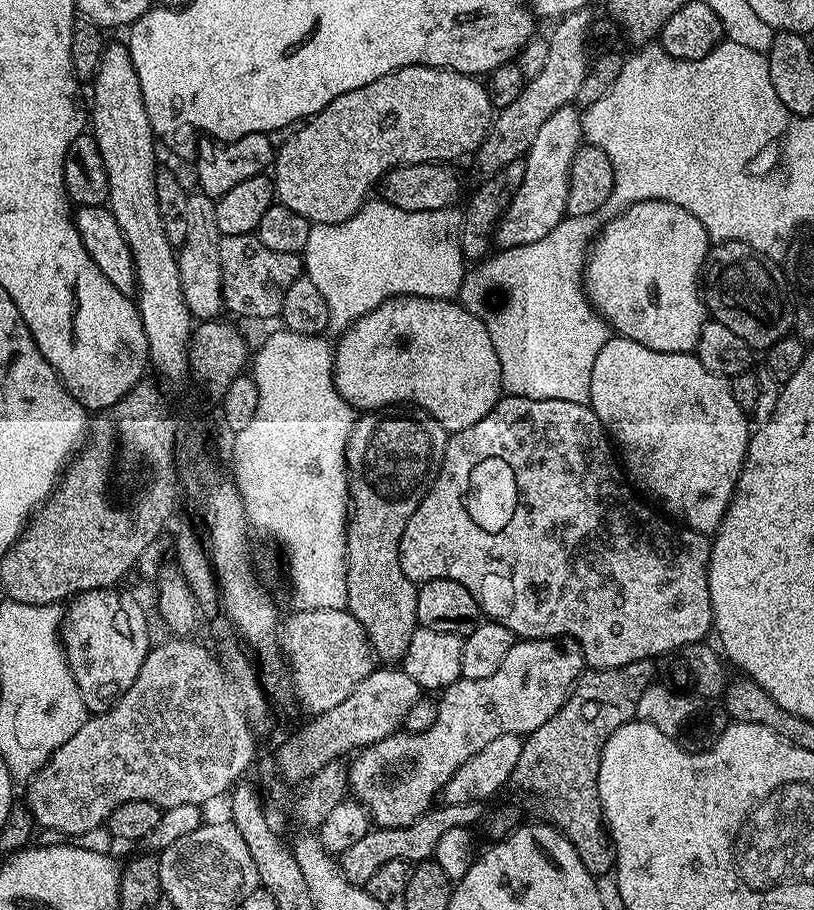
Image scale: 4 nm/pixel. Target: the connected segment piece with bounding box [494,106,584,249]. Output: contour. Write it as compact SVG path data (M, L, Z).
M567 106L554 110L546 122L542 122L542 130L538 130L538 138L530 146L523 157L525 162L525 180L514 194L494 229L495 243L501 249L514 246L526 246L530 242L538 242L538 238L546 238L554 226L565 220L568 210L568 191L572 188L572 164L576 153L584 140L584 122L579 107Z

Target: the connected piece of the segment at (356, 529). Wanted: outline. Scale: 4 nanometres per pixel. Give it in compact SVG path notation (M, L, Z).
M376 410L355 417L346 446L350 519L346 538L346 590L342 593L347 611L362 626L380 662L403 661L404 651L418 627L416 590L400 565L400 539L410 514L434 486L449 433L392 432L388 412Z

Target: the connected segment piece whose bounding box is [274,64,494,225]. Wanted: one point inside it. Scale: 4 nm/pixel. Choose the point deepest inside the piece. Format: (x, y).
(418, 115)

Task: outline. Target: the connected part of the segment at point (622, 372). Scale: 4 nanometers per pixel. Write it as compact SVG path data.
M613 335L598 350L594 370L590 370L588 404L614 441L627 475L652 492L673 521L701 534L715 533L724 521L748 453L750 420L738 402L734 402L728 385L725 377L706 370L694 354L655 352L618 335Z

